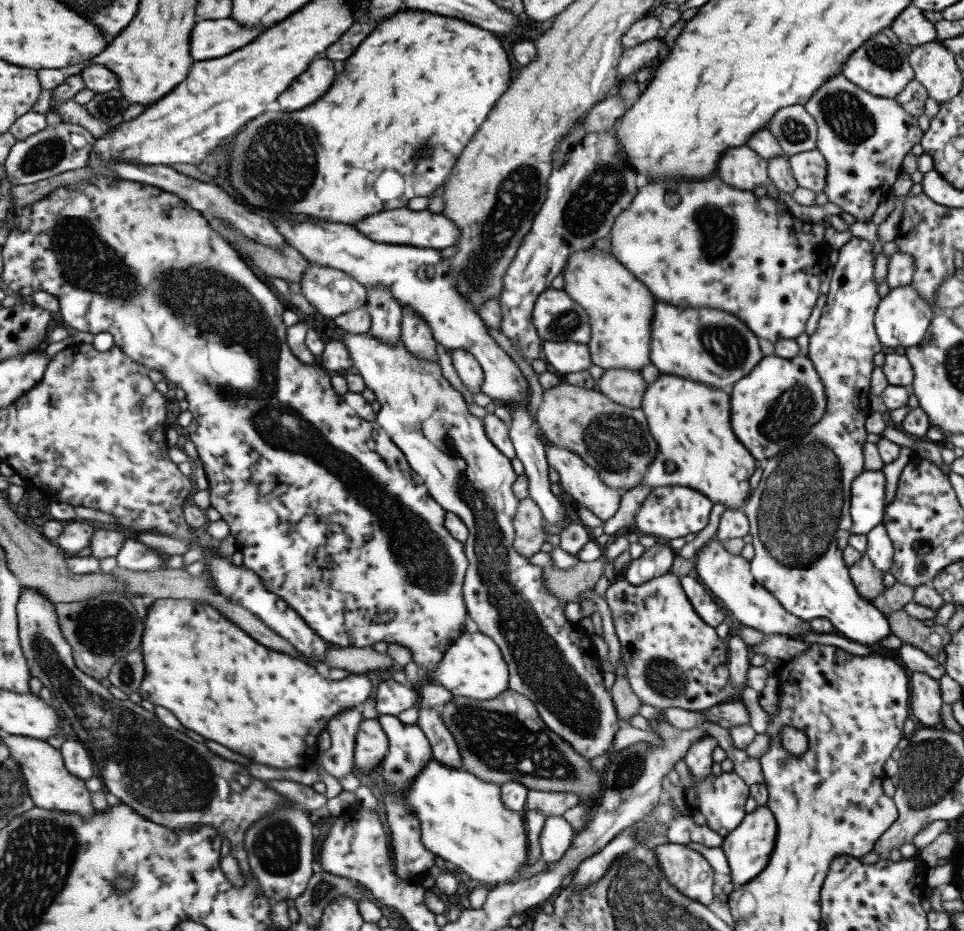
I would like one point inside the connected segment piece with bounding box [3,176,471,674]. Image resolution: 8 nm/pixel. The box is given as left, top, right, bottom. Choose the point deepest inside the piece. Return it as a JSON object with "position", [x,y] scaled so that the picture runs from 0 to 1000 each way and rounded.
{"position":[138,279]}

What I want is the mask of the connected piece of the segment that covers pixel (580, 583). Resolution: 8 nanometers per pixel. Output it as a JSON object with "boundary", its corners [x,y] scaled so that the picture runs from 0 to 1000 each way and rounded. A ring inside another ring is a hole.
{"boundary":[[[626,599],[615,604],[599,604],[590,612],[572,610],[567,614],[567,632],[582,647],[594,647],[607,634],[613,634],[626,619]]]}

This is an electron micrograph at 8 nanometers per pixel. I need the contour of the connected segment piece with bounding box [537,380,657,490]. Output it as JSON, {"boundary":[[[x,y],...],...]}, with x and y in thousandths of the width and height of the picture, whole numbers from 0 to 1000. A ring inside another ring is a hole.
{"boundary":[[[582,408],[578,417],[565,419],[563,432],[557,440],[557,451],[561,464],[572,473],[572,477],[605,492],[621,507],[623,516],[638,526],[659,524],[669,511],[671,501],[675,501],[682,490],[682,475],[675,468],[665,438],[652,440],[642,436],[619,419],[607,419]]]}

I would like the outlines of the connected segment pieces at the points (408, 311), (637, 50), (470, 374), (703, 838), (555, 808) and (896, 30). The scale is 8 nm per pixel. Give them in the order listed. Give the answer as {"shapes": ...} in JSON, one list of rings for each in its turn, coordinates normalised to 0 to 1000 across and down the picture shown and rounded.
{"shapes":[[[[420,329],[420,337],[418,337],[418,367],[435,385],[455,387],[453,365],[451,365],[447,352],[435,339],[435,335],[426,329]]],[[[679,39],[667,47],[661,47],[657,52],[648,52],[642,62],[642,69],[640,69],[640,82],[644,86],[657,84],[659,77],[667,75],[669,69],[673,69],[675,64],[679,64],[684,60],[686,47],[688,47],[688,43]]],[[[470,376],[468,385],[470,385],[470,393],[472,393],[476,406],[480,408],[482,417],[484,417],[489,423],[501,421],[503,395],[499,393],[497,385],[495,385],[491,378],[487,378],[487,376]]],[[[704,876],[696,881],[692,900],[694,907],[709,907],[709,909],[713,909],[715,904],[725,904],[733,911],[746,911],[750,907],[750,900],[744,894],[740,894],[733,887],[719,885],[719,881],[713,876]]],[[[551,849],[547,859],[547,872],[563,872],[567,881],[572,876],[584,876],[594,866],[603,864],[599,853],[572,853],[572,851],[559,851]]],[[[943,4],[930,19],[928,24],[922,28],[924,34],[933,41],[933,45],[945,47],[947,52],[962,47],[962,45],[970,45],[972,43],[972,34],[970,34],[970,24],[964,24],[957,17],[957,11],[949,9],[947,4]]]]}

